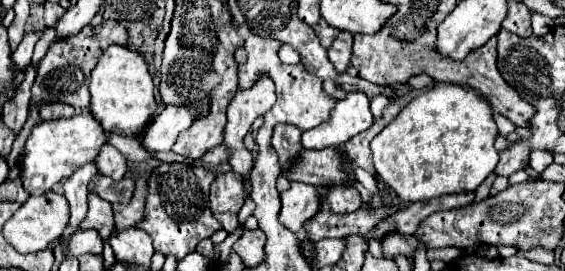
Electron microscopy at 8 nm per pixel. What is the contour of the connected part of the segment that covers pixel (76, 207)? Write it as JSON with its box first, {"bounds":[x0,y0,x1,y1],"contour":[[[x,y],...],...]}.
{"bounds":[61,163,97,239],"contour":[[[87,163],[83,167],[79,167],[65,183],[63,183],[63,195],[67,197],[69,205],[71,205],[71,219],[69,219],[69,225],[67,229],[63,231],[61,239],[69,239],[71,233],[77,231],[79,223],[85,219],[87,215],[87,193],[89,193],[89,183],[91,179],[97,175],[97,167],[95,163]]]}

